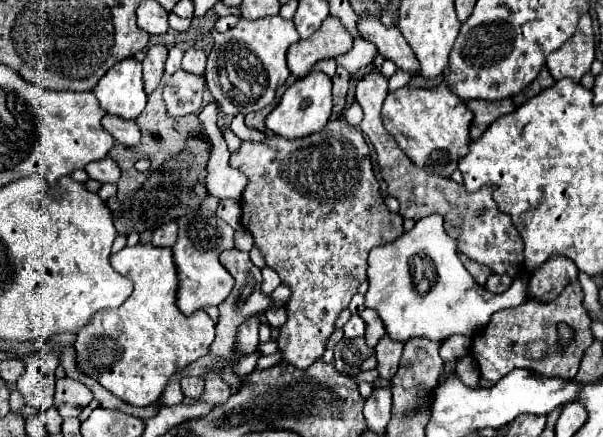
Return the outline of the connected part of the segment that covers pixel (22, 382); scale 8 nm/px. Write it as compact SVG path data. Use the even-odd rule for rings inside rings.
M37 352L23 358L25 374L17 380L17 390L21 392L27 406L41 412L53 406L55 396L55 368L61 364L61 352Z

